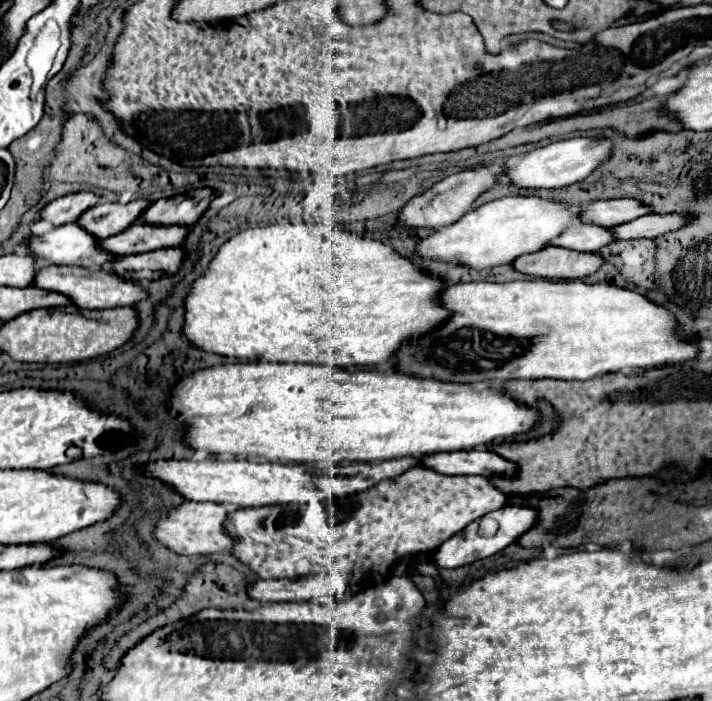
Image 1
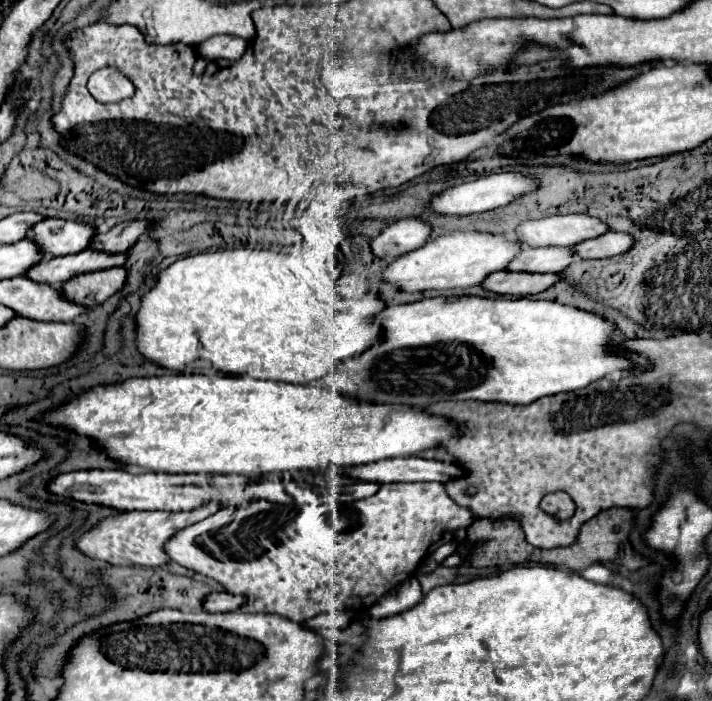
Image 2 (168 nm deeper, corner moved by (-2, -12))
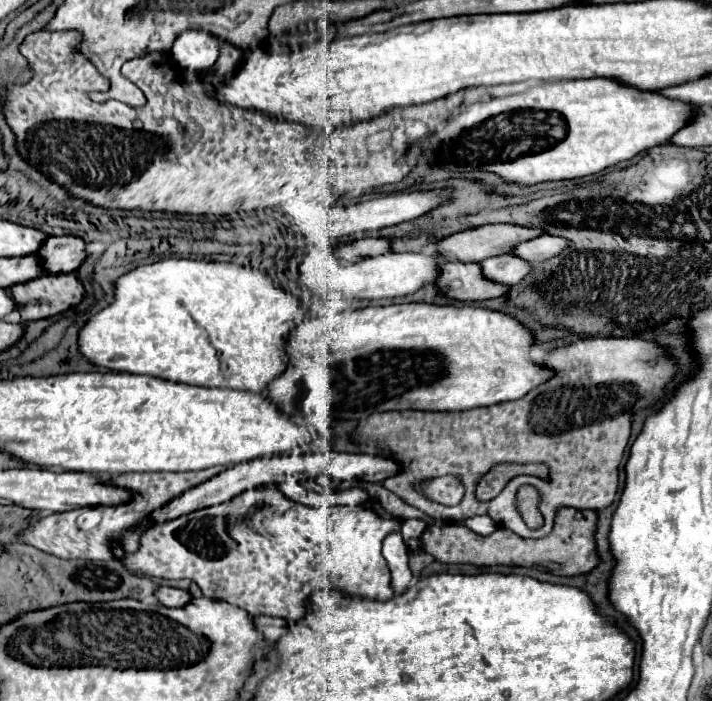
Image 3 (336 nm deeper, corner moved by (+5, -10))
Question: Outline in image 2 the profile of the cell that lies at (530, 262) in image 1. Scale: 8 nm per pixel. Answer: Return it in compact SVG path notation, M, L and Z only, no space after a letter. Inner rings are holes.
M492 272L482 282L482 288L500 296L530 296L552 286L560 274L524 274L524 272Z

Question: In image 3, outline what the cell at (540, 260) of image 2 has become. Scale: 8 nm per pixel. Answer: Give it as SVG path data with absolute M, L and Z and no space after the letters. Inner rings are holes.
M501 254L481 262L481 268L485 268L485 278L513 286L515 282L521 282L521 278L525 278L525 274L529 274L535 264L525 262L515 254Z

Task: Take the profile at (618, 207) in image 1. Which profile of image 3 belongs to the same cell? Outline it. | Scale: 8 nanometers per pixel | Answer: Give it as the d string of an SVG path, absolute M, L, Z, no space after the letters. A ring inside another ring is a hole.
M487 224L441 240L439 252L445 254L445 258L449 260L481 262L485 258L511 252L519 242L527 242L543 234L547 234L543 228L515 224Z

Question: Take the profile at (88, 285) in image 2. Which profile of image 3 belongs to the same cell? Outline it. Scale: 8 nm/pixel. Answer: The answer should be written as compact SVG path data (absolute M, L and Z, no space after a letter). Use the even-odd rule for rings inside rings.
M77 272L47 274L11 288L23 322L63 314L85 300L85 288Z

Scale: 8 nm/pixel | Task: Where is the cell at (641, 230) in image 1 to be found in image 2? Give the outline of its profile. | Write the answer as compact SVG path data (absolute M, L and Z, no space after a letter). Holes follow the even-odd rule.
M606 232L592 240L584 240L572 248L578 258L608 258L632 248L634 240L620 232Z

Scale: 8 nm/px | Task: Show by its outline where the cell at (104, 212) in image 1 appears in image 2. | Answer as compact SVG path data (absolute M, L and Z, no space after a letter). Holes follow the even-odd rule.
M46 218L40 224L32 224L28 238L40 248L40 252L64 256L86 250L94 234L96 230L88 224Z

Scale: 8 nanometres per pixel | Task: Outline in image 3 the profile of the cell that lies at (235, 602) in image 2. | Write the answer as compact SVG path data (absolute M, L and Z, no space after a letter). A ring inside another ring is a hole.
M161 586L157 590L157 598L165 604L165 606L187 606L193 596L187 590L179 590L179 588L169 588L169 586Z

